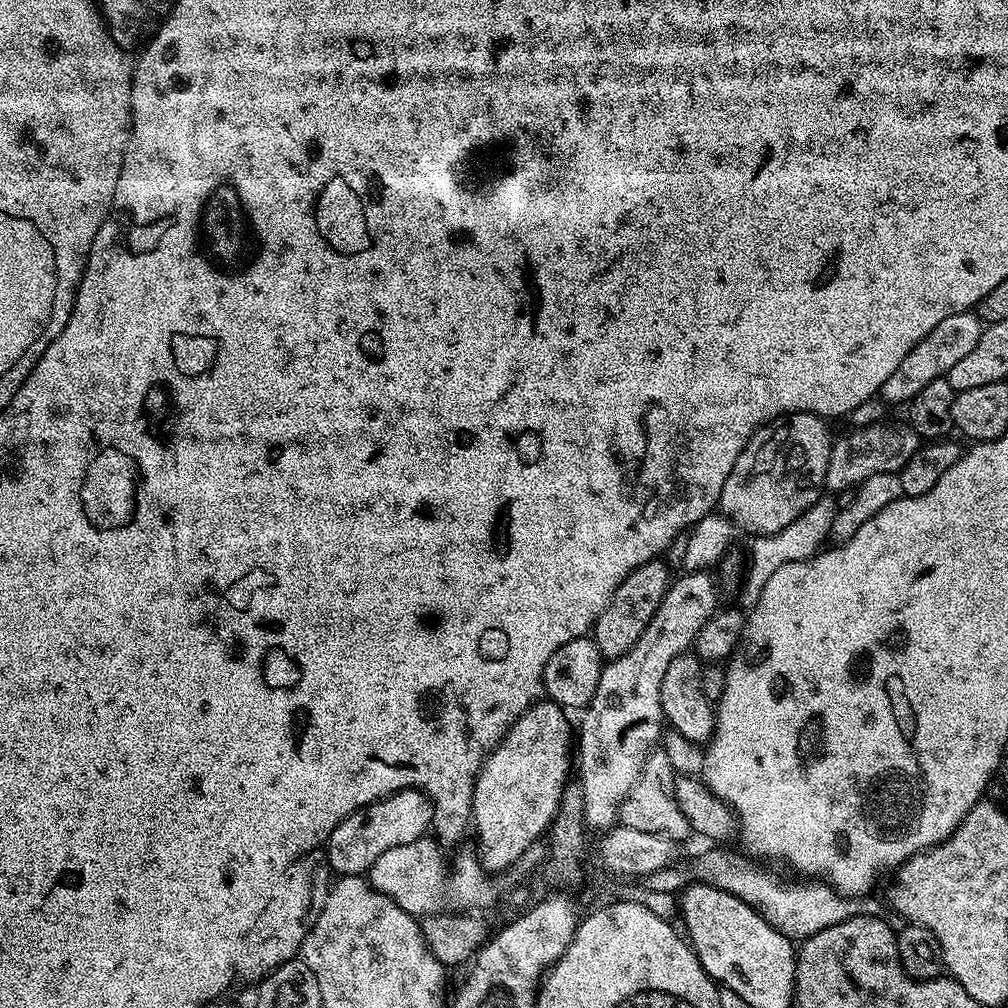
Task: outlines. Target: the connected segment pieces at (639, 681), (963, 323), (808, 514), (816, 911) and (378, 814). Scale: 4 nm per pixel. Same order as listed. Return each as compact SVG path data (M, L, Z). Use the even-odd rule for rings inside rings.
M711 571L684 572L673 579L654 618L642 630L638 642L617 660L605 663L598 678L598 690L578 720L578 743L574 756L578 761L578 782L584 795L584 823L589 829L611 830L617 827L620 807L640 780L646 758L661 743L666 728L660 687L666 666L676 656L689 651L696 636L716 615L720 592Z
M972 310L950 314L950 318L942 318L942 322L938 322L938 326L934 326L934 330L930 330L930 334L926 334L926 338L922 338L922 342L918 342L914 350L906 354L906 358L902 358L898 370L894 370L894 374L890 374L890 378L886 378L886 382L880 387L879 395L889 405L907 405L918 394L918 390L930 386L930 382L945 379L950 366L955 366L964 355L974 350L984 330L985 325Z
M827 498L816 501L814 506L810 506L786 530L778 530L773 536L757 536L751 542L752 553L746 556L746 571L742 576L740 588L740 600L745 604L743 607L750 610L758 602L766 582L770 582L770 574L774 574L779 567L784 567L799 560L809 560L817 555L825 547L824 539L827 541L831 537L831 524L838 511L838 504Z
M712 846L704 851L694 864L686 868L676 868L671 864L660 871L652 872L645 877L644 884L658 894L679 893L690 883L712 885L716 889L726 890L741 898L766 918L768 924L792 940L805 940L827 926L849 920L856 916L879 916L885 905L874 899L874 896L850 897L837 891L832 885L821 880L806 880L787 885L778 873L770 870L769 865L758 861L751 855L738 852L729 854L722 846Z
M407 788L384 800L375 800L350 814L329 834L326 845L329 869L337 877L364 876L386 850L425 839L427 832L424 831L427 828L429 831L433 824L432 802L419 788Z

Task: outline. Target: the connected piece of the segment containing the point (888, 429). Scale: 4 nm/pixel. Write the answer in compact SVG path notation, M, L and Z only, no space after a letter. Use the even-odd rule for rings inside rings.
M879 422L866 427L853 427L849 436L833 443L830 462L826 466L825 489L829 493L855 489L866 482L871 475L899 473L910 462L912 455L922 447L922 441L915 430L907 423L886 424Z

